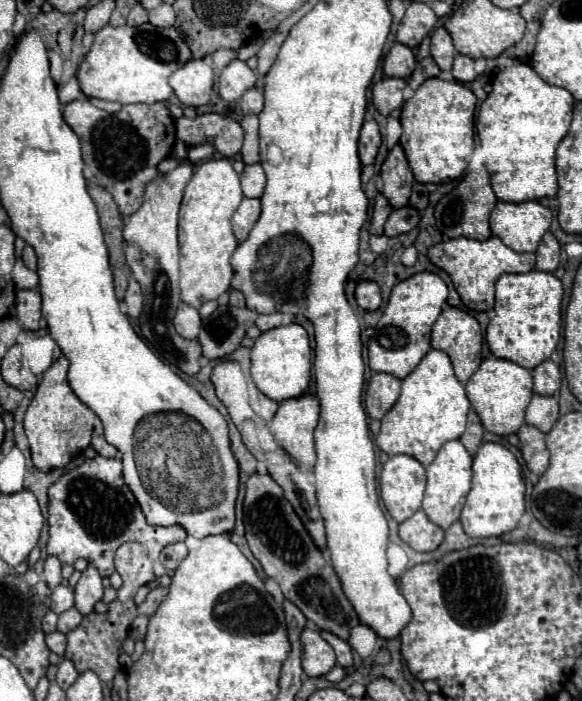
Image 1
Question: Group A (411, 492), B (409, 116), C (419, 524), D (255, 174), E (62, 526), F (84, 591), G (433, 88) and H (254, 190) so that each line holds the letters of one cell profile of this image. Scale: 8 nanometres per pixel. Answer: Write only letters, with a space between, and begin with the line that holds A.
A
B G
C
D H
E
F

